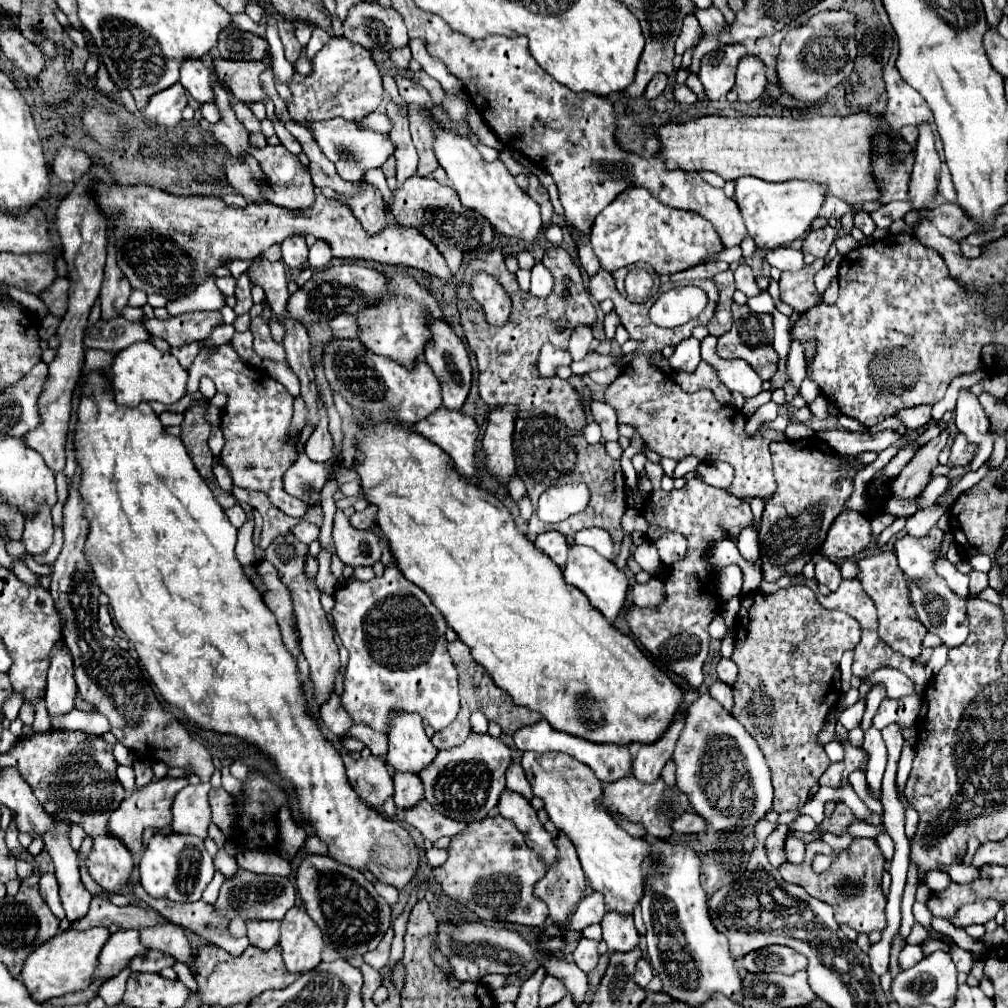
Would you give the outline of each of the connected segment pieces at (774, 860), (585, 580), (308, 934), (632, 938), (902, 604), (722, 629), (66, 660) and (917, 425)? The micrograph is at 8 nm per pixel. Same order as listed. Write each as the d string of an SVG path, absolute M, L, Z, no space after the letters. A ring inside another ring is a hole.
M779 824L779 826L771 832L771 836L767 838L767 844L765 844L767 856L769 856L769 862L771 862L775 868L785 862L785 838L787 838L787 834L789 834L789 828L783 826L783 824Z
M571 546L569 548L569 560L565 566L565 582L571 586L577 586L587 598L589 602L599 608L599 612L613 624L615 618L619 616L625 598L627 598L627 588L629 588L629 578L625 576L623 570L619 570L611 560L603 558L601 554L597 554L597 550L589 548L589 546Z
M291 908L281 920L283 962L291 974L303 974L313 970L321 962L325 948L319 926L307 916L303 908Z
M605 914L603 922L603 940L609 946L609 952L629 952L637 946L639 934L633 924L631 914Z
M881 552L877 556L861 558L857 566L859 566L857 580L861 582L869 598L875 602L875 608L879 614L877 634L881 642L885 642L887 646L891 646L893 650L901 652L907 658L917 658L921 654L923 636L927 634L927 630L925 626L921 626L921 620L917 618L917 614L913 614L913 606L909 602L909 586L905 582L905 574L901 574L897 556L893 552Z
M717 614L717 618L711 622L709 632L711 632L711 638L723 640L723 636L725 636L725 632L727 632L727 626L725 626L725 620L723 620L721 614Z
M59 646L51 654L51 666L47 676L45 704L51 718L69 714L75 708L77 686L73 678L73 660L65 646Z
M917 406L917 408L909 408L909 410L899 410L895 414L895 418L899 422L903 422L909 432L921 430L923 426L927 426L931 422L931 406Z

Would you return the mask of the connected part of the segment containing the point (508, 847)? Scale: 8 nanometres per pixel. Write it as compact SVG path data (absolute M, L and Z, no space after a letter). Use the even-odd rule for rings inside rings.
M487 816L481 822L469 824L463 832L453 836L449 844L449 858L443 866L435 868L435 878L445 890L447 896L453 900L465 904L471 908L481 920L503 920L503 922L517 922L525 926L541 926L547 920L547 906L541 900L533 898L533 884L543 878L548 871L548 867L538 854L528 846L523 846L525 836L513 826L513 822L505 820L503 816ZM513 844L519 844L517 850L513 850Z

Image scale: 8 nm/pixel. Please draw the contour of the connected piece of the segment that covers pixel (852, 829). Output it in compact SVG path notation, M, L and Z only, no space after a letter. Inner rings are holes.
M855 818L855 820L851 822L851 826L847 826L845 834L851 834L851 836L869 836L869 838L877 838L879 828L873 828L871 824L861 822L859 818Z

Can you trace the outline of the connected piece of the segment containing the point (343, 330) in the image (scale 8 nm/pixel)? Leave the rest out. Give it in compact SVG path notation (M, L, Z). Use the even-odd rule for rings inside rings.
M353 314L337 316L337 318L329 320L329 326L333 328L335 338L357 338L357 334L361 332L357 326L357 316L353 316Z

